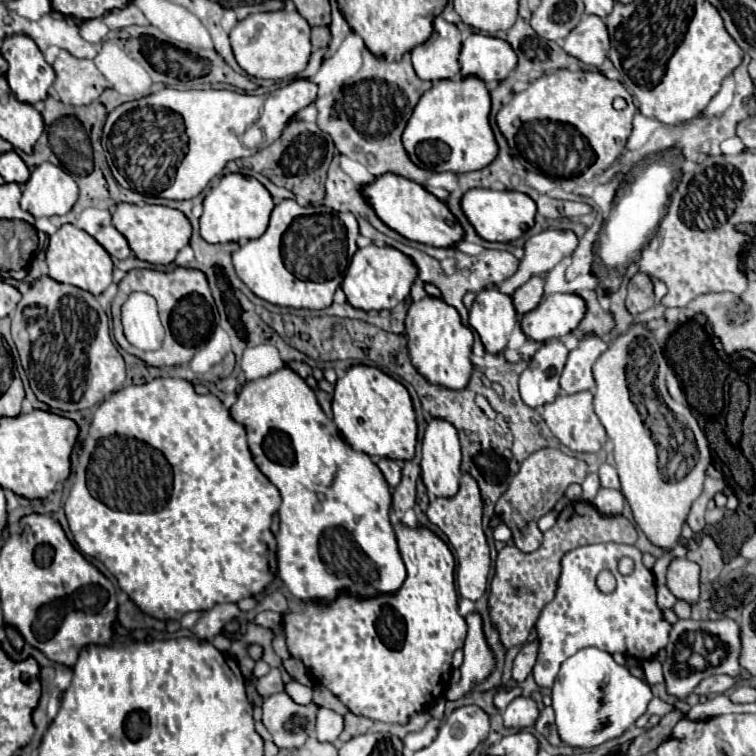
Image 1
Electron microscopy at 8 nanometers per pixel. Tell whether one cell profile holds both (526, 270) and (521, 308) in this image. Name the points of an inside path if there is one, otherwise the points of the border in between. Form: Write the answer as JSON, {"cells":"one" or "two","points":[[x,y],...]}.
{"cells":"two","points":[[511,296],[517,287],[524,285],[531,277],[542,277]]}

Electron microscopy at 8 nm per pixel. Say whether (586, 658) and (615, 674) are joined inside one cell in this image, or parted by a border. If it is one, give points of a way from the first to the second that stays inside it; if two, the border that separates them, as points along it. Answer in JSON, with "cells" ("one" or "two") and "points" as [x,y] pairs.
{"cells":"one","points":[[604,660]]}

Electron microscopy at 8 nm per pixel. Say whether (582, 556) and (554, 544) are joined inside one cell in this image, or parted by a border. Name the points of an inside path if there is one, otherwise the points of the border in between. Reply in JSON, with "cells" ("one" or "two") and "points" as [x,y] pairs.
{"cells":"two","points":[[536,623],[547,603],[550,603],[555,598],[560,572],[562,571],[561,561],[569,551],[585,545],[608,542],[635,545]]}

